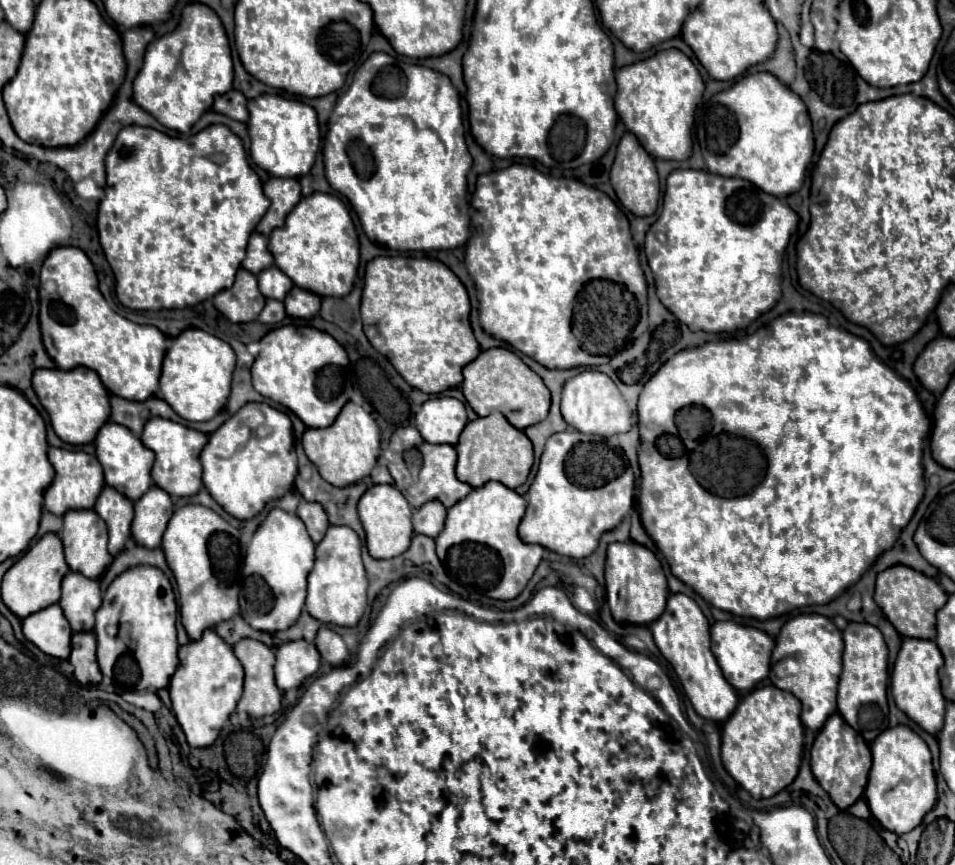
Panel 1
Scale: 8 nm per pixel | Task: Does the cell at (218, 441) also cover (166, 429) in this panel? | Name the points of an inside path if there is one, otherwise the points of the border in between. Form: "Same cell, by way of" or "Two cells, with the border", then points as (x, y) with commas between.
Two cells, with the border (203, 486), (200, 453), (201, 450), (205, 447), (205, 444), (207, 444), (208, 442), (208, 435)

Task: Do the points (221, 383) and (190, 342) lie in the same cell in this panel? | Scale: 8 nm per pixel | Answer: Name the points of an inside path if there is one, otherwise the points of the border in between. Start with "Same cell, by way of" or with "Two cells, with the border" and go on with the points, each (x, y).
Same cell, by way of (208, 361)

